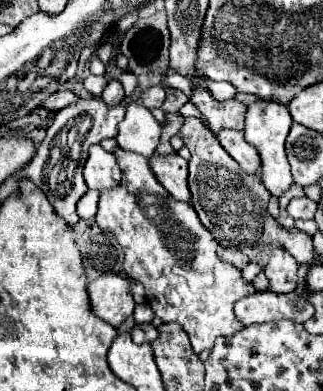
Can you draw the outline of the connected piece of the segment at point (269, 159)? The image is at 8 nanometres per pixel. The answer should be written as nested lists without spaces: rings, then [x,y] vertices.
[[[258,100],[252,106],[248,106],[246,128],[244,128],[246,142],[250,142],[256,148],[258,156],[260,156],[260,162],[262,162],[262,172],[260,172],[262,184],[268,188],[268,192],[272,196],[280,196],[282,192],[286,192],[292,186],[290,164],[288,164],[288,158],[286,158],[286,152],[284,152],[284,140],[288,136],[290,124],[292,124],[292,118],[288,114],[288,108],[282,106],[282,104]]]

